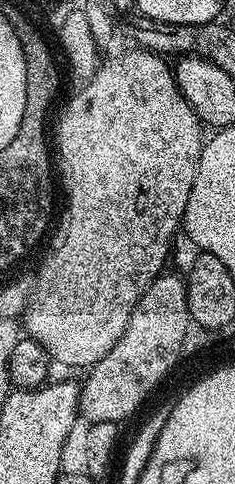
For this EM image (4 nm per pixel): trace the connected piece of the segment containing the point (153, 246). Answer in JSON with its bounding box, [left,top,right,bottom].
[28,49,205,369]

